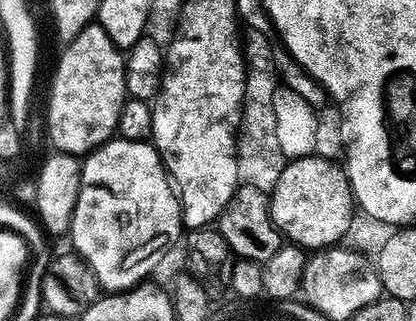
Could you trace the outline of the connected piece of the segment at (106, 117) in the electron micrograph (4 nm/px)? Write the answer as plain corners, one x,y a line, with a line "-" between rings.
98,24
82,28
63,49
54,64
58,76
56,94
50,99
52,138
56,138
59,153
87,156
116,134
118,112
122,112
122,104
128,98
125,55

